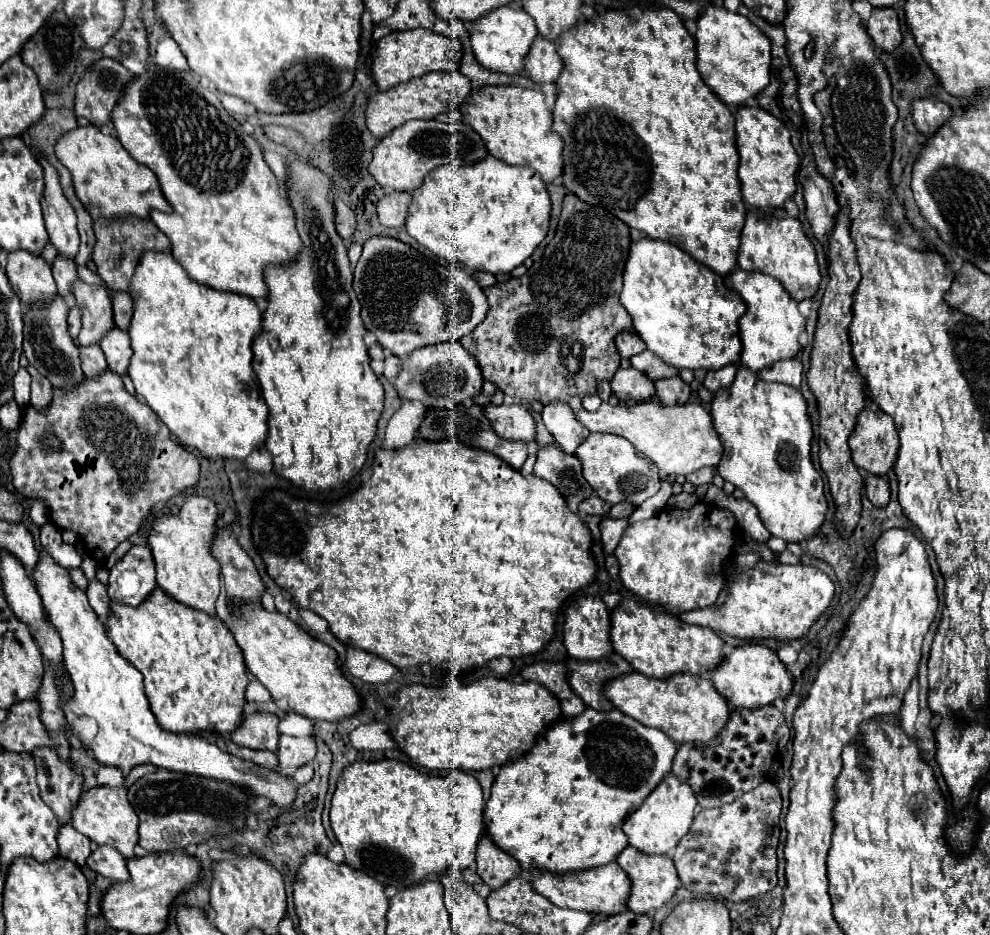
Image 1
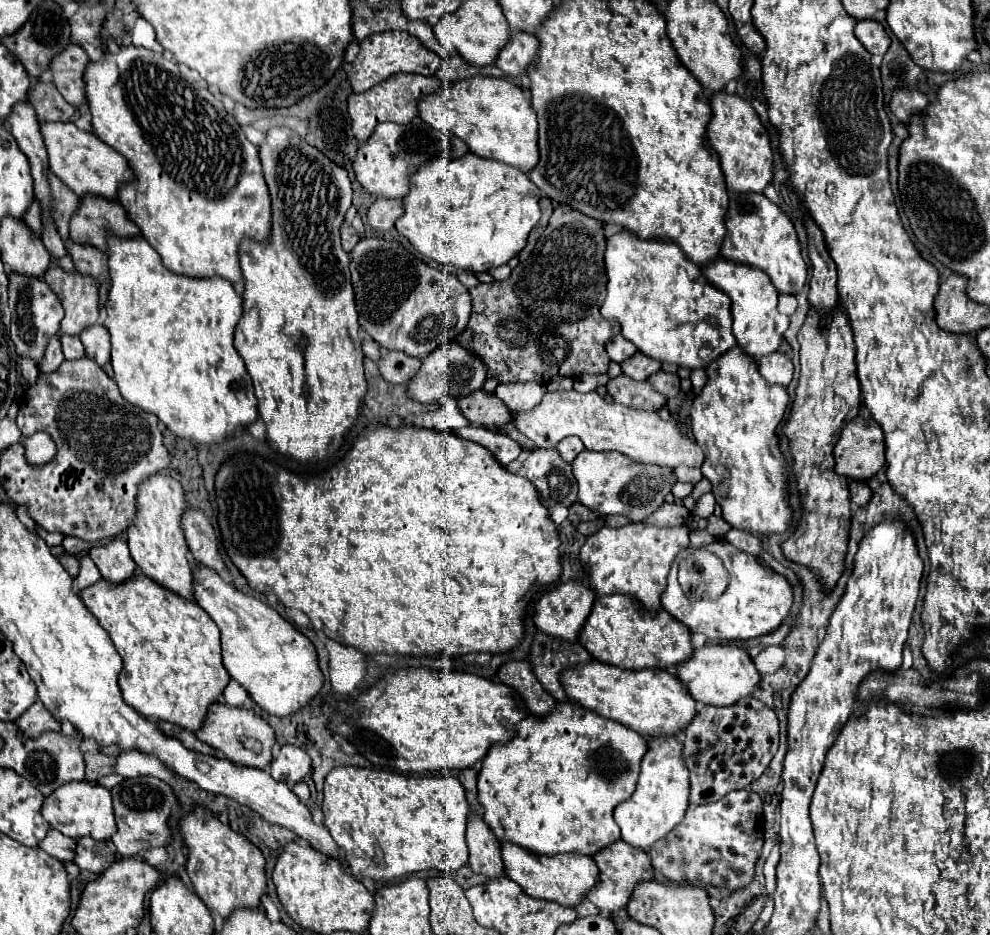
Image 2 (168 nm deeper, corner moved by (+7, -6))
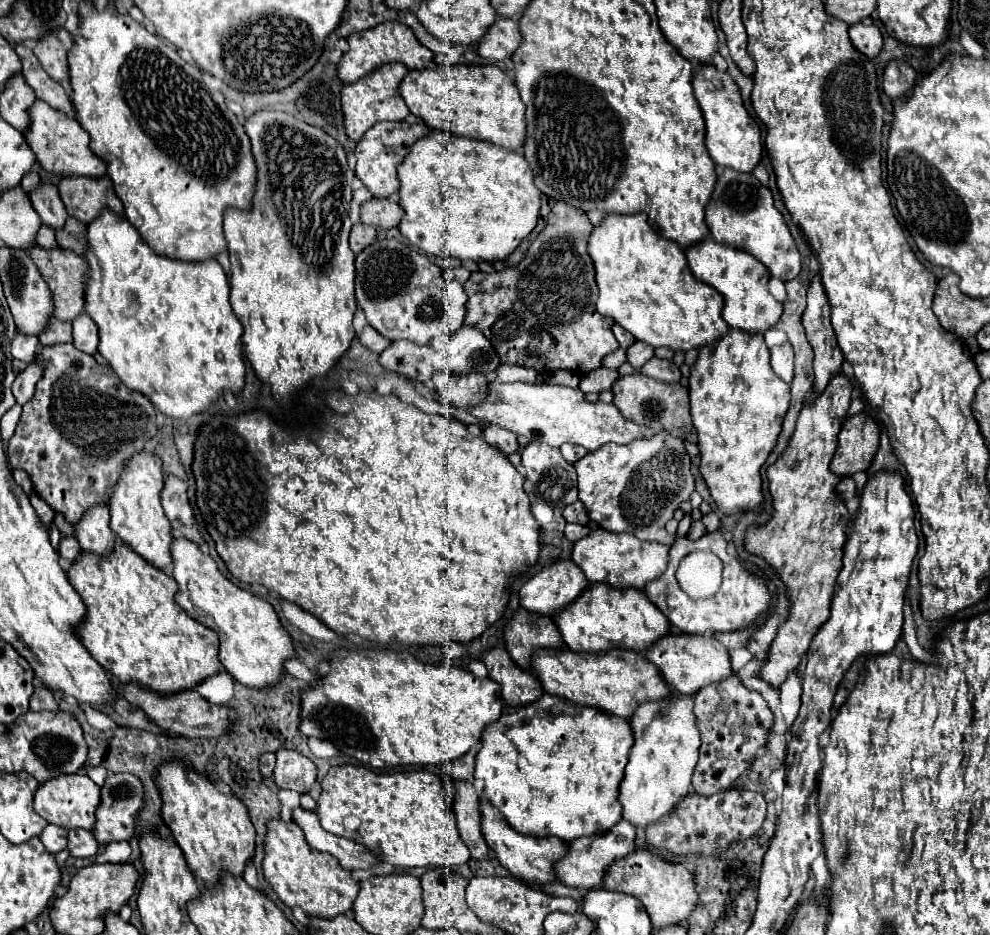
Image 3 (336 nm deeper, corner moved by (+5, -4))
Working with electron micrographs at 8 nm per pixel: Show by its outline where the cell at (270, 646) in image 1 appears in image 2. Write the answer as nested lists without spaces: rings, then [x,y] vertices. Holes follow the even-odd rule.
[[[193,565],[193,597],[221,631],[221,655],[227,673],[239,681],[253,701],[271,715],[287,715],[311,701],[323,685],[313,643],[263,601],[237,591],[219,573]]]

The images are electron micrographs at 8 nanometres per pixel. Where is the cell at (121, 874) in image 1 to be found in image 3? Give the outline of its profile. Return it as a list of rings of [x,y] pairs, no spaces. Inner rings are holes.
[[[71,829],[67,849],[71,851],[71,857],[93,857],[99,851],[99,843],[91,831]]]

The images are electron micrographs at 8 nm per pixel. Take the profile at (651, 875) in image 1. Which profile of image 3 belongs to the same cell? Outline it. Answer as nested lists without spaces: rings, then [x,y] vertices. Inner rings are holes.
[[[621,819],[615,827],[611,827],[607,833],[599,837],[581,837],[581,839],[569,841],[569,855],[555,865],[557,879],[567,887],[575,887],[575,889],[585,889],[585,891],[599,889],[603,887],[603,877],[607,875],[607,869],[611,867],[611,863],[635,853],[635,849],[637,849],[635,827],[625,819]]]

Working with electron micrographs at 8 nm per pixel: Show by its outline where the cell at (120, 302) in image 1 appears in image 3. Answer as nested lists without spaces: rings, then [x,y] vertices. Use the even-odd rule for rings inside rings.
[[[67,219],[65,227],[57,231],[57,243],[61,249],[71,249],[77,255],[85,255],[87,251],[87,235],[85,235],[85,225],[77,219]]]

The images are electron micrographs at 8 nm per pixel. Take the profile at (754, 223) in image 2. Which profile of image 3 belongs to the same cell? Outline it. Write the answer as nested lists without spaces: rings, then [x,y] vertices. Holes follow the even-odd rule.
[[[735,169],[719,171],[719,179],[713,191],[713,197],[705,211],[705,221],[711,229],[711,237],[717,243],[737,247],[759,259],[773,277],[787,281],[795,279],[801,271],[801,255],[797,251],[795,239],[789,233],[789,227],[783,215],[773,205],[773,195],[763,187],[753,175],[739,173]]]

